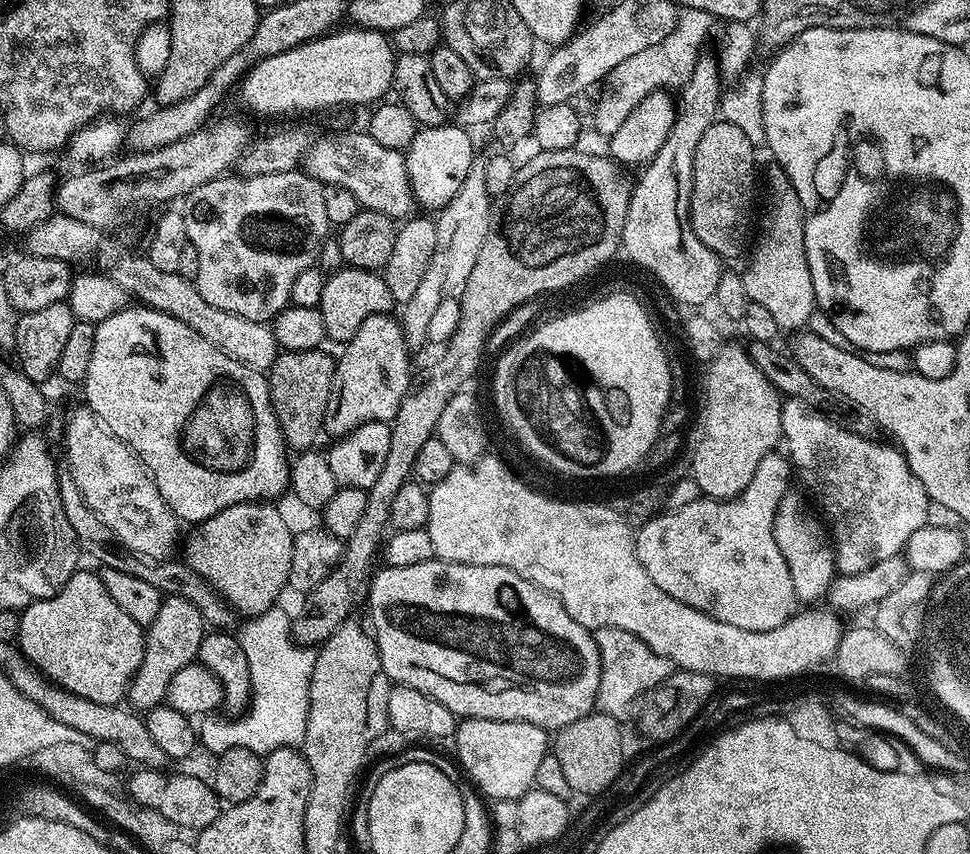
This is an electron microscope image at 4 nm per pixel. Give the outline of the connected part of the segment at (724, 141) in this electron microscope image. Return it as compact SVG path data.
M722 118L717 119L710 130L706 130L706 134L702 134L702 142L698 142L698 150L694 150L694 178L688 207L688 225L694 230L698 242L702 242L702 246L721 258L736 256L750 244L750 233L754 228L752 207L756 204L756 152L750 138L746 138L746 134L738 130L738 126Z

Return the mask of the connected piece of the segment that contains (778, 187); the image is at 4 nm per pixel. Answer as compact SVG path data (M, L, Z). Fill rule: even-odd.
M782 170L768 180L768 213L759 217L751 252L752 261L742 272L749 301L766 309L782 330L803 329L818 305L804 249L804 207Z

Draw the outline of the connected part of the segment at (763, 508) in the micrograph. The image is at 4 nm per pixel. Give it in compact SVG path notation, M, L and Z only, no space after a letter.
M770 451L762 462L758 462L758 470L754 470L750 484L733 500L692 500L673 512L668 510L647 520L635 533L638 562L642 562L646 574L650 574L659 588L666 590L670 598L678 598L678 602L686 602L686 606L694 606L694 610L702 610L722 622L730 622L730 626L738 626L738 630L774 630L774 626L782 626L782 622L792 617L798 608L786 558L782 558L782 550L778 550L774 538L779 503L790 492L788 483L794 480L794 469L787 455L780 453L779 456L778 453Z

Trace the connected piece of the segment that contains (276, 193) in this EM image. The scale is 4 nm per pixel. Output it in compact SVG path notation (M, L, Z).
M303 170L243 178L233 176L228 174L206 182L183 197L188 242L198 250L198 274L194 283L211 306L242 318L271 322L288 307L294 278L317 263L320 247L330 236L322 198L324 185Z

